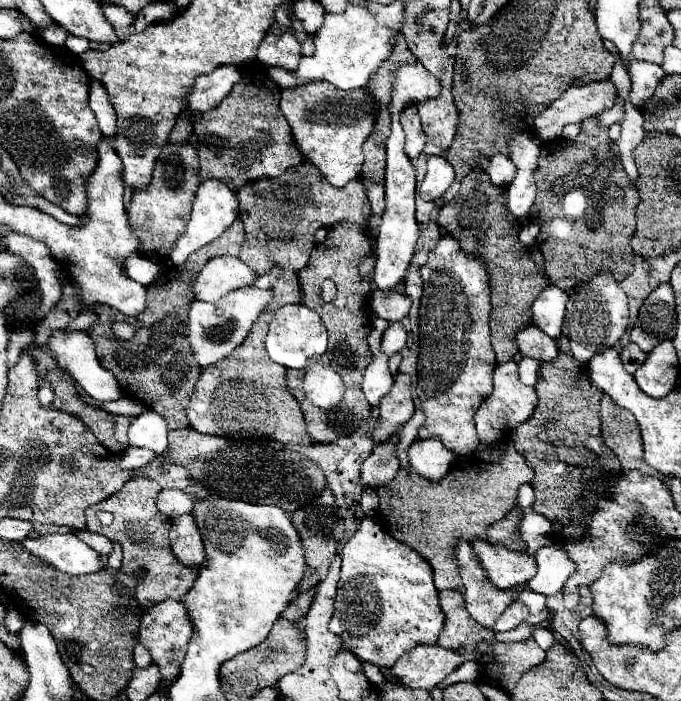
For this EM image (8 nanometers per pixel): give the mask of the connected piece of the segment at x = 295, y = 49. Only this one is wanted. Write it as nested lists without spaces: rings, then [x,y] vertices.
[[[286,30],[280,36],[268,32],[258,46],[258,60],[264,66],[282,66],[286,70],[296,70],[302,58],[302,46],[294,38],[294,30]]]

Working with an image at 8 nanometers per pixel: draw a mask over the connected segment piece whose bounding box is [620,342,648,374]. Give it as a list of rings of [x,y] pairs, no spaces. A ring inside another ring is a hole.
[[[632,342],[626,344],[626,346],[622,348],[622,352],[620,352],[620,358],[622,358],[622,362],[624,362],[624,368],[626,368],[626,372],[630,372],[630,374],[634,374],[634,370],[646,360],[646,356],[648,356],[648,354],[644,354],[642,350],[638,350],[638,346],[634,346]]]

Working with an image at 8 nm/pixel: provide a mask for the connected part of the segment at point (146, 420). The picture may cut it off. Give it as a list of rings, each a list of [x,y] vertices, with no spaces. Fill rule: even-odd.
[[[146,410],[132,420],[128,428],[130,446],[150,449],[162,455],[168,448],[168,426],[166,418],[162,418],[154,410]]]

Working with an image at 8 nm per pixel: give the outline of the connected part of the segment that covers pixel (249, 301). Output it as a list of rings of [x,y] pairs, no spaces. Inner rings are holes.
[[[260,288],[228,292],[218,304],[194,300],[190,304],[190,312],[188,312],[188,342],[190,342],[194,360],[204,368],[204,366],[210,366],[210,364],[226,358],[236,346],[242,344],[242,340],[250,332],[252,324],[258,320],[258,316],[262,314],[262,310],[266,310],[266,306],[270,302],[272,302],[270,290],[260,290]],[[218,308],[222,310],[220,316],[216,314]]]

